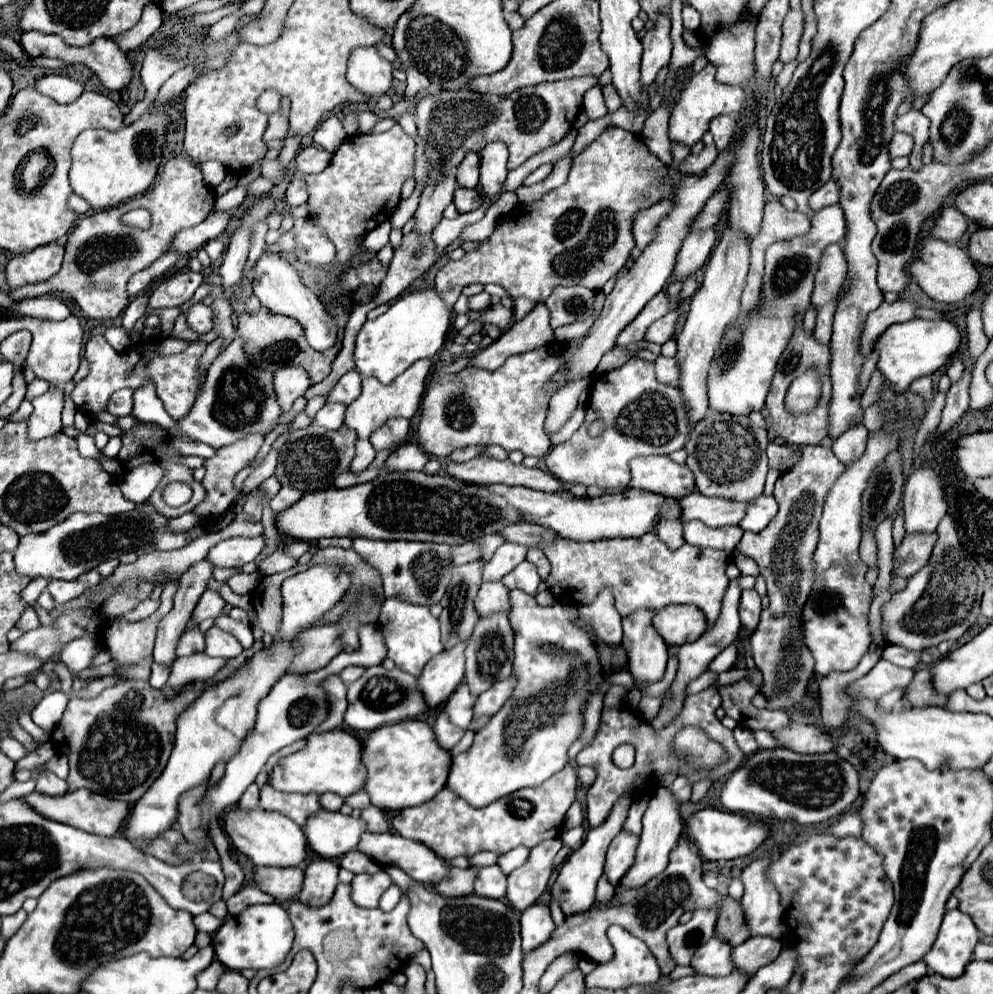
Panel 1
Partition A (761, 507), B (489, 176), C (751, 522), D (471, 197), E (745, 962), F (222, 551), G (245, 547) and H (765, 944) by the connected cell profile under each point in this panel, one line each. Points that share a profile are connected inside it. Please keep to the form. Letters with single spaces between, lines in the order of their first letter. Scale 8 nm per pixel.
A C
B
D
E H
F G

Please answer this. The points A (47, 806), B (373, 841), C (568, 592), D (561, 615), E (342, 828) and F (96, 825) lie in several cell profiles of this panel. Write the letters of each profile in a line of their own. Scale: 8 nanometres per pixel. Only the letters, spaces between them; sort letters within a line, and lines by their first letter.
A F
B
C
D
E

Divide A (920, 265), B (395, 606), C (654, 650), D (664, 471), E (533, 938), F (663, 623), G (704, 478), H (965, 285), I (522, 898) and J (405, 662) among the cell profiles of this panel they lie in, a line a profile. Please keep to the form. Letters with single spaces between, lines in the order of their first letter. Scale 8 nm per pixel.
A H
B J
C
D
E
F
G
I

